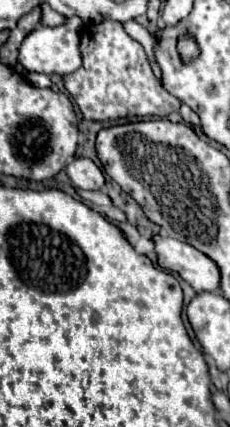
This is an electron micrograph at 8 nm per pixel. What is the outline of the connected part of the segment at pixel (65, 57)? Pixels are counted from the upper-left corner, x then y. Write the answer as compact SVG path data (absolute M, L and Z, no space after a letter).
M69 17L59 27L47 27L47 25L35 27L35 31L31 31L31 35L27 35L27 39L23 39L19 47L19 63L27 71L45 73L45 75L57 73L63 77L77 71L81 67L81 53L79 53L81 27L83 27L83 21L79 17Z

